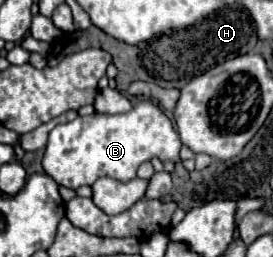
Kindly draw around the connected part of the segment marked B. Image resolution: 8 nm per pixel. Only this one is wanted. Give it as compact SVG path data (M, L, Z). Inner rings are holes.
M139 101L129 113L121 115L87 115L77 117L65 125L57 125L49 133L49 143L43 155L43 169L59 185L79 189L93 185L99 177L115 177L129 181L135 177L137 167L143 161L159 157L161 161L179 161L179 135L171 121L153 101Z

